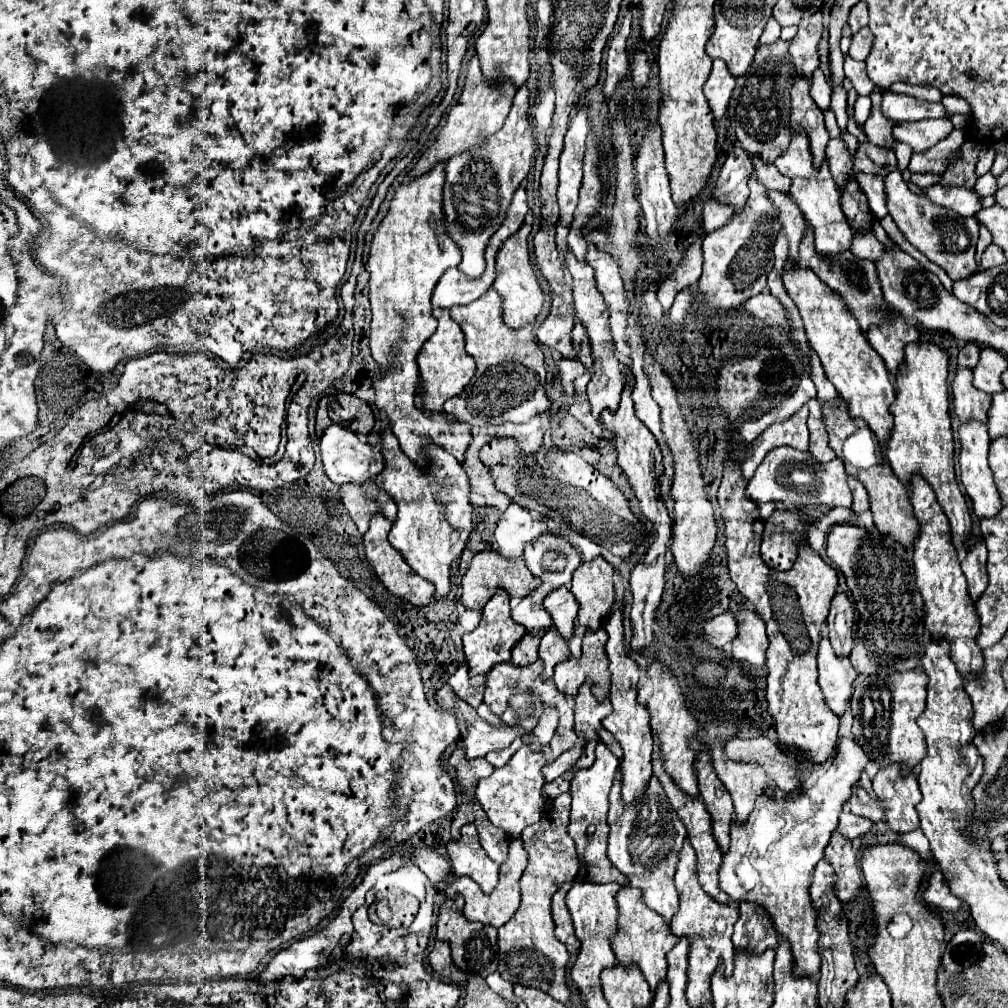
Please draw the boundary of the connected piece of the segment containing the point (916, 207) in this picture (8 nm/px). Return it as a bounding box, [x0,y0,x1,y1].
[884,169,978,280]

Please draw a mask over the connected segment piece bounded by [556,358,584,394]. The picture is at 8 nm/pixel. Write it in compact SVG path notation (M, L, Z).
M560 358L556 360L556 368L562 376L562 386L564 386L564 392L566 394L572 394L574 388L574 378L578 378L580 374L584 374L584 366L578 362L578 360L568 360L568 358Z

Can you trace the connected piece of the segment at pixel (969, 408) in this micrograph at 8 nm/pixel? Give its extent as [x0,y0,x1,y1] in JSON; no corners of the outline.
[952,368,992,422]

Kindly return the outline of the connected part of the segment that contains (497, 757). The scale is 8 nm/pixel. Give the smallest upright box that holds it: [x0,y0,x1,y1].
[486,738,522,766]

